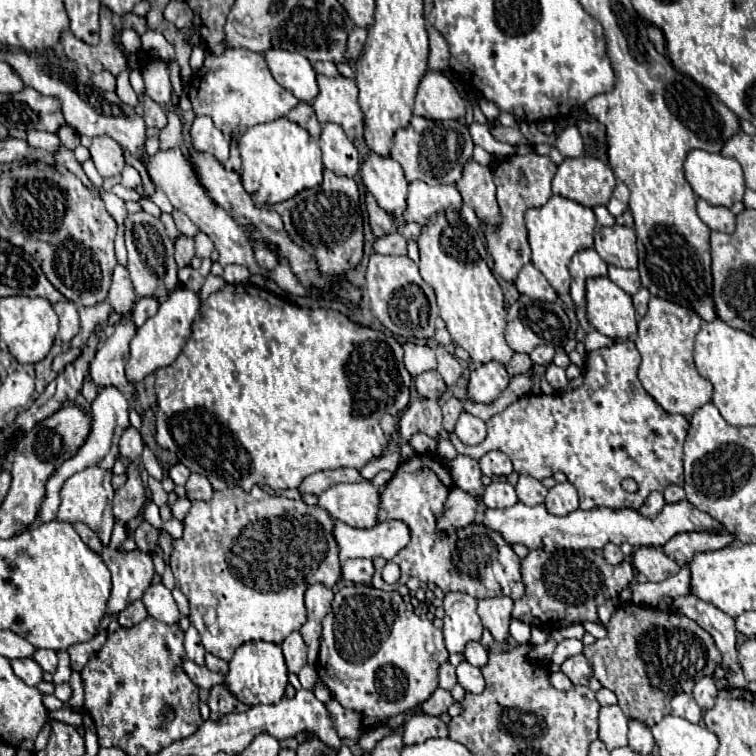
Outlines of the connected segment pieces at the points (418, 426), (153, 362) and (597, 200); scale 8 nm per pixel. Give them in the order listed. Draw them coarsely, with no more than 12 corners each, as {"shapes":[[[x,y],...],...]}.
{"shapes":[[[417,398],[399,420],[401,442],[413,432],[439,440],[441,406]],[[175,290],[129,344],[135,384],[179,356],[199,292]],[[591,156],[563,160],[553,194],[595,208],[609,202],[611,166]]]}

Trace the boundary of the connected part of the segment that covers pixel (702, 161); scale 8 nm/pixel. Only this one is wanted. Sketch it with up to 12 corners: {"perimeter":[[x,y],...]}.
{"perimeter":[[691,150],[685,178],[709,204],[743,200],[743,170],[733,158]]}

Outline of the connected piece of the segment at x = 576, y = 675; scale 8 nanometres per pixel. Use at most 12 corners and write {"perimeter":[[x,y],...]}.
{"perimeter":[[581,656],[561,664],[563,674],[573,684],[587,684],[591,664]]}

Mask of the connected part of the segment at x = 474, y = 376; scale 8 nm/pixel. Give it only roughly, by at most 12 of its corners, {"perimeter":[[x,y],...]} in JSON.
{"perimeter":[[499,362],[469,374],[467,398],[491,404],[507,388],[511,376]]}

